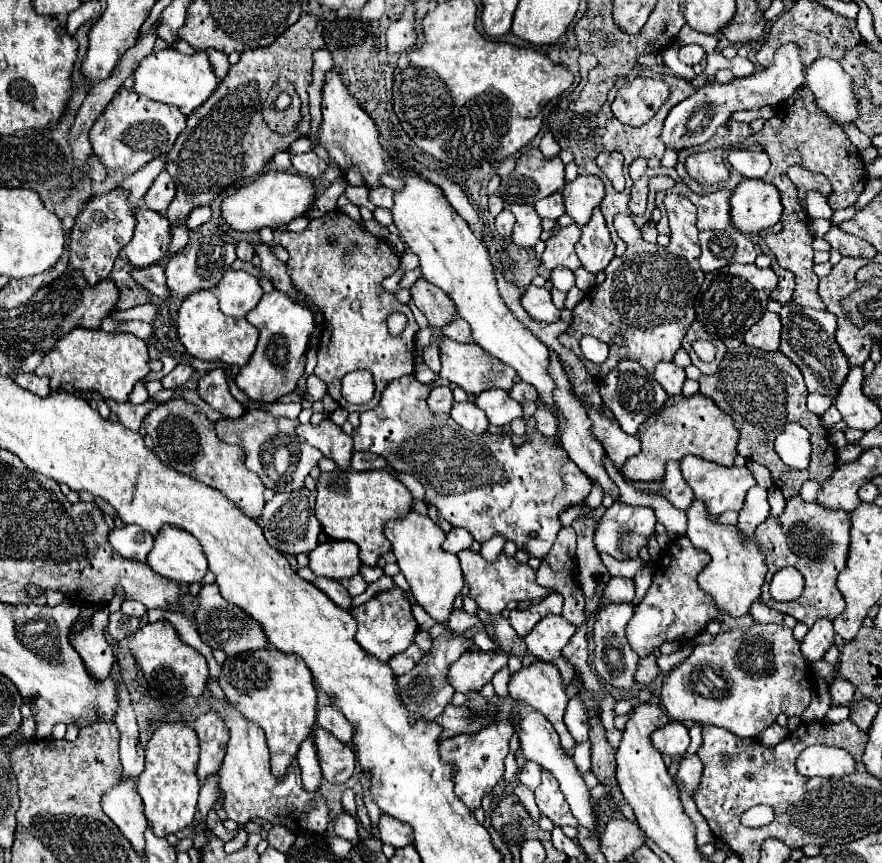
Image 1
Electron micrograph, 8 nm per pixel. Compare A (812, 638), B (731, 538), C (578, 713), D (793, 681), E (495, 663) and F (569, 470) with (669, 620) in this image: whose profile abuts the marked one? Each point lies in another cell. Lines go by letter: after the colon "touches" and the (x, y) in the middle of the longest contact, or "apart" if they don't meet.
A: apart
B: touches (705, 591)
C: apart
D: touches (738, 626)
E: apart
F: apart

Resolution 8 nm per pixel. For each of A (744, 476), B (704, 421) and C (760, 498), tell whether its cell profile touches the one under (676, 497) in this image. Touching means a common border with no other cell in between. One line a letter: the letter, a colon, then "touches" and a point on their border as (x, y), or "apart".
A: touches (685, 481)
B: touches (664, 466)
C: apart

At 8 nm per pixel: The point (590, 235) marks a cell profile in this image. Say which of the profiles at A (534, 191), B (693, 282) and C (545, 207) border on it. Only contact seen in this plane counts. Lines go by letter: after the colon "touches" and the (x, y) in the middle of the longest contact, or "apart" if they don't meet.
A: apart
B: touches (609, 263)
C: apart

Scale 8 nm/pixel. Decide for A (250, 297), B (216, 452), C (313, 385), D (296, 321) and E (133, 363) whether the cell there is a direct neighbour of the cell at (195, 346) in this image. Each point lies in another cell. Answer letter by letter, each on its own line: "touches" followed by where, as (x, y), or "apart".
A: touches (223, 311)
B: apart
C: apart
D: touches (256, 342)
E: apart

